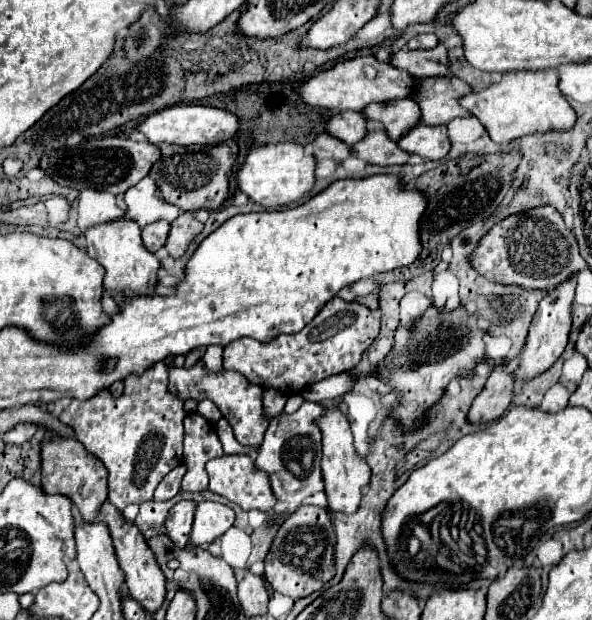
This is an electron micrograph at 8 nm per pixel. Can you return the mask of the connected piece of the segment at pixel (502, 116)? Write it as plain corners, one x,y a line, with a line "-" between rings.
554,69
546,73
528,73
528,71
504,73
502,79
492,83
488,89
462,97
460,105
480,119
492,141
498,145
510,143
512,139
520,139
526,135
568,131
570,127
576,125
576,111
562,95
558,83
560,83
558,71

